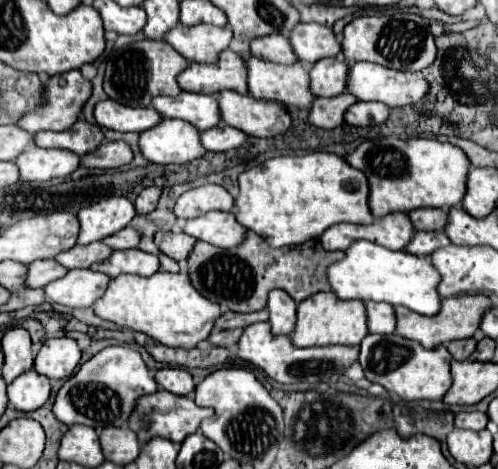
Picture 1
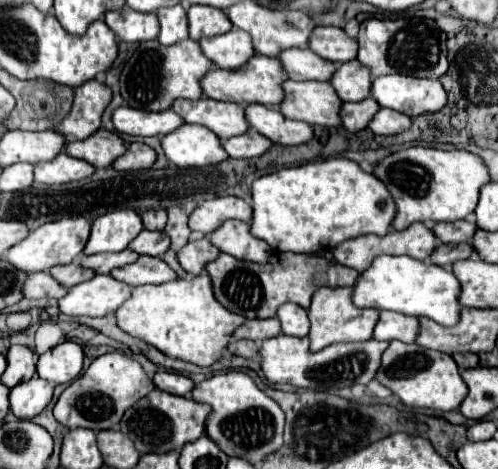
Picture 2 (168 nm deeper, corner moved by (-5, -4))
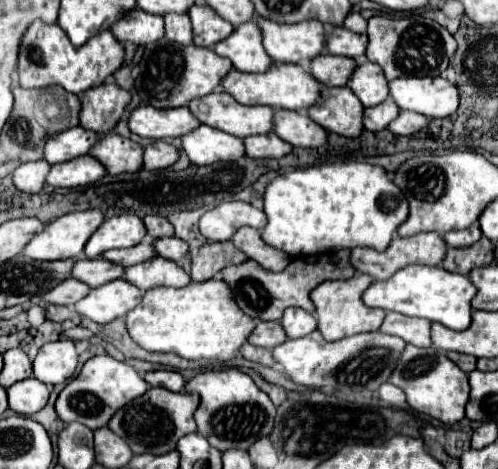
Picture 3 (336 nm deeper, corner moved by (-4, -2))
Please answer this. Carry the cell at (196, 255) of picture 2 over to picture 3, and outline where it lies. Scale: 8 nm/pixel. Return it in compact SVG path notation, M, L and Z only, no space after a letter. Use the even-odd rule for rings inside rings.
M216 242L206 244L198 250L198 254L192 260L192 280L202 282L216 276L222 268L230 264L242 264L248 256L244 256L242 250L238 250L232 242Z

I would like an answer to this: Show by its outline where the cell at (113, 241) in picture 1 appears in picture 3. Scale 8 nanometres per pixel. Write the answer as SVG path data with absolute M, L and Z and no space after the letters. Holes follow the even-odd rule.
M170 236L170 238L160 238L154 242L156 246L156 252L158 256L162 258L168 258L168 260L174 260L174 262L180 262L182 258L188 256L188 244L176 236Z

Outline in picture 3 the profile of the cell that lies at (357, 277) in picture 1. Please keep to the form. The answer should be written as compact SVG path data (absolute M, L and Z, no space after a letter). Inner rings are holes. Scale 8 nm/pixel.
M410 264L408 268L398 270L386 282L374 282L364 292L364 304L382 308L388 312L400 312L404 316L426 318L432 322L440 322L450 330L466 330L472 324L472 298L476 294L476 286L468 276L450 274L440 266L418 266Z

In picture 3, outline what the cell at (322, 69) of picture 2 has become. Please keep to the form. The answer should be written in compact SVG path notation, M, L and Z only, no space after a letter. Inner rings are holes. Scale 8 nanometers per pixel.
M320 54L310 62L310 72L314 78L318 78L318 82L326 86L346 86L346 80L350 78L350 72L354 72L356 66L356 60Z

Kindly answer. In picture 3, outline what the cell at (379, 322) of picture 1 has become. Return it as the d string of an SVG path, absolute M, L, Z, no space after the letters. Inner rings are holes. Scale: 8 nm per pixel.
M388 312L384 324L380 326L380 332L398 336L408 344L428 348L428 346L432 346L430 326L432 326L432 322L424 320L424 318L410 318L410 316L402 316L396 312Z

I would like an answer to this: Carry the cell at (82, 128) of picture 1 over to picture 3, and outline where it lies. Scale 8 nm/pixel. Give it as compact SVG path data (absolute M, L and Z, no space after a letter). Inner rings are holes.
M106 134L102 136L102 140L98 140L90 156L98 158L110 174L118 176L142 170L142 150L144 148L140 144L128 138L122 138L118 134Z

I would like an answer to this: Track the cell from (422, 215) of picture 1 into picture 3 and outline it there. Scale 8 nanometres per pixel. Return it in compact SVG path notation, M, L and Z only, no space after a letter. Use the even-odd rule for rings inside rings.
M472 224L472 226L466 228L466 230L446 232L446 234L444 234L444 240L446 240L446 244L452 246L452 248L464 248L464 246L470 246L470 244L478 242L480 236L482 236L480 226L478 226L478 224Z

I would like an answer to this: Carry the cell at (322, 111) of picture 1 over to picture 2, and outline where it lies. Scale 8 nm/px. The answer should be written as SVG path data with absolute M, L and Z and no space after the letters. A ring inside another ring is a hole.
M365 98L361 102L345 102L339 112L341 126L349 132L363 130L367 126L367 122L375 116L377 110L379 110L379 104L373 98Z

